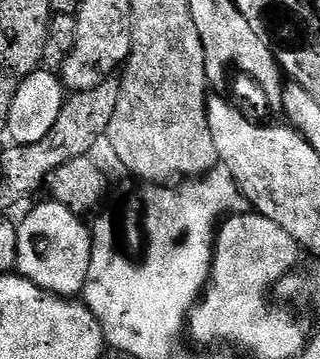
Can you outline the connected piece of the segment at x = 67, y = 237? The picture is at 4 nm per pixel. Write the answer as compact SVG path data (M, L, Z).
M44 201L38 207L33 207L25 215L25 220L17 223L17 250L16 270L25 278L30 279L36 287L42 287L50 291L52 295L62 297L77 297L85 290L85 278L91 265L91 253L93 252L93 237L88 226L85 227L82 216L76 215L71 209L67 209L62 203Z

